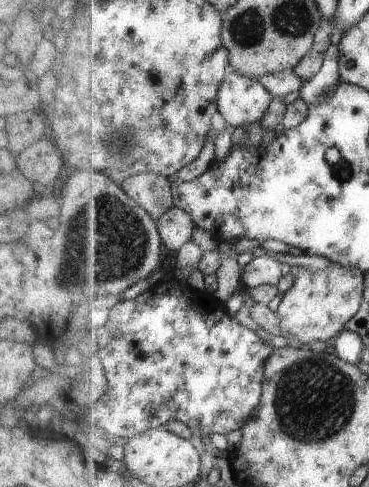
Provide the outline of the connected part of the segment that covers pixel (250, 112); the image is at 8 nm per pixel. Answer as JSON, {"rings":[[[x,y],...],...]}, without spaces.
{"rings":[[[233,72],[219,88],[217,105],[229,129],[234,129],[263,120],[273,100],[259,80]]]}

